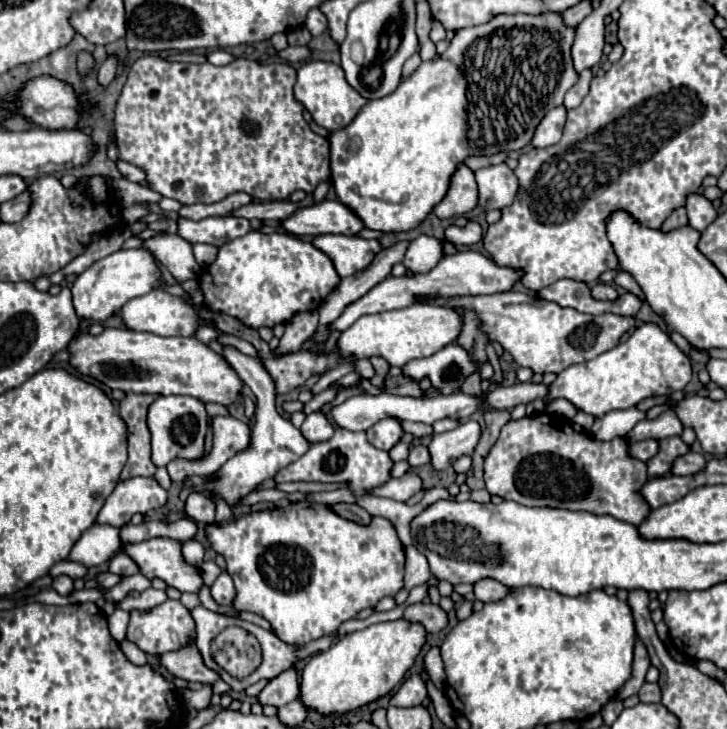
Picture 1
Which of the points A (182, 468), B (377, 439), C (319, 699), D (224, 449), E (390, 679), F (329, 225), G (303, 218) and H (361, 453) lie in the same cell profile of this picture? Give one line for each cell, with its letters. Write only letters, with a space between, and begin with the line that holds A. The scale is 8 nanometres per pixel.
A D
B
C E
F G
H

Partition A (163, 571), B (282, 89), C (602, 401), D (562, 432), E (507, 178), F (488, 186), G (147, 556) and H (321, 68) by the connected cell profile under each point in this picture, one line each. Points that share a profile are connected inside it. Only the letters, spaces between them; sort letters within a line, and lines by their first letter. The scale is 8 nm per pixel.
A G
B
C
D
E F
H

